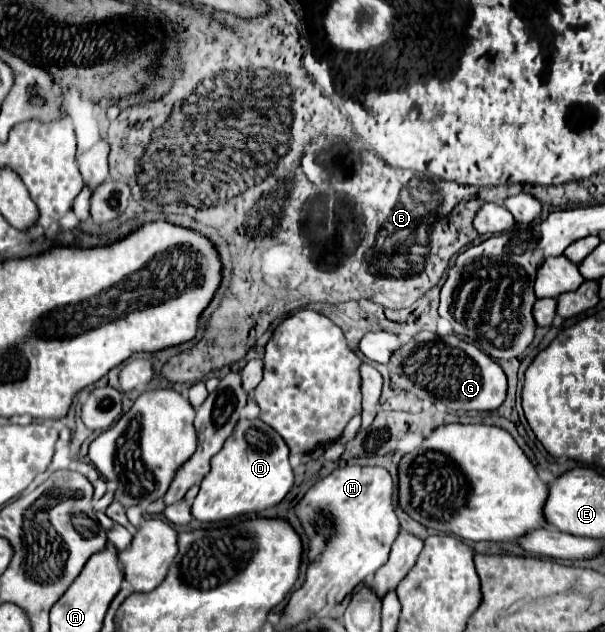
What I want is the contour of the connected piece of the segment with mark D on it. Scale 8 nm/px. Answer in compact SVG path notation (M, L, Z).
M242 419L238 421L234 433L226 439L220 453L212 457L212 469L200 483L200 493L196 495L194 505L192 505L192 517L202 523L218 523L218 521L228 521L240 515L266 511L278 505L286 497L286 493L292 489L292 483L294 483L294 475L288 463L288 445L284 443L284 439L260 419L256 421Z

